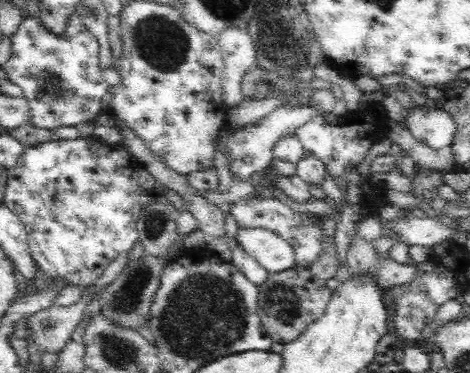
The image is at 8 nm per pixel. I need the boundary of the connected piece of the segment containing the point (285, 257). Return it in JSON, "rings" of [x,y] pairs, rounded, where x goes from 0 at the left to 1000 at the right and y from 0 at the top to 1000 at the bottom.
{"rings":[[[509,601],[504,654],[574,732],[591,732],[630,713],[615,651],[589,625],[545,603]]]}

